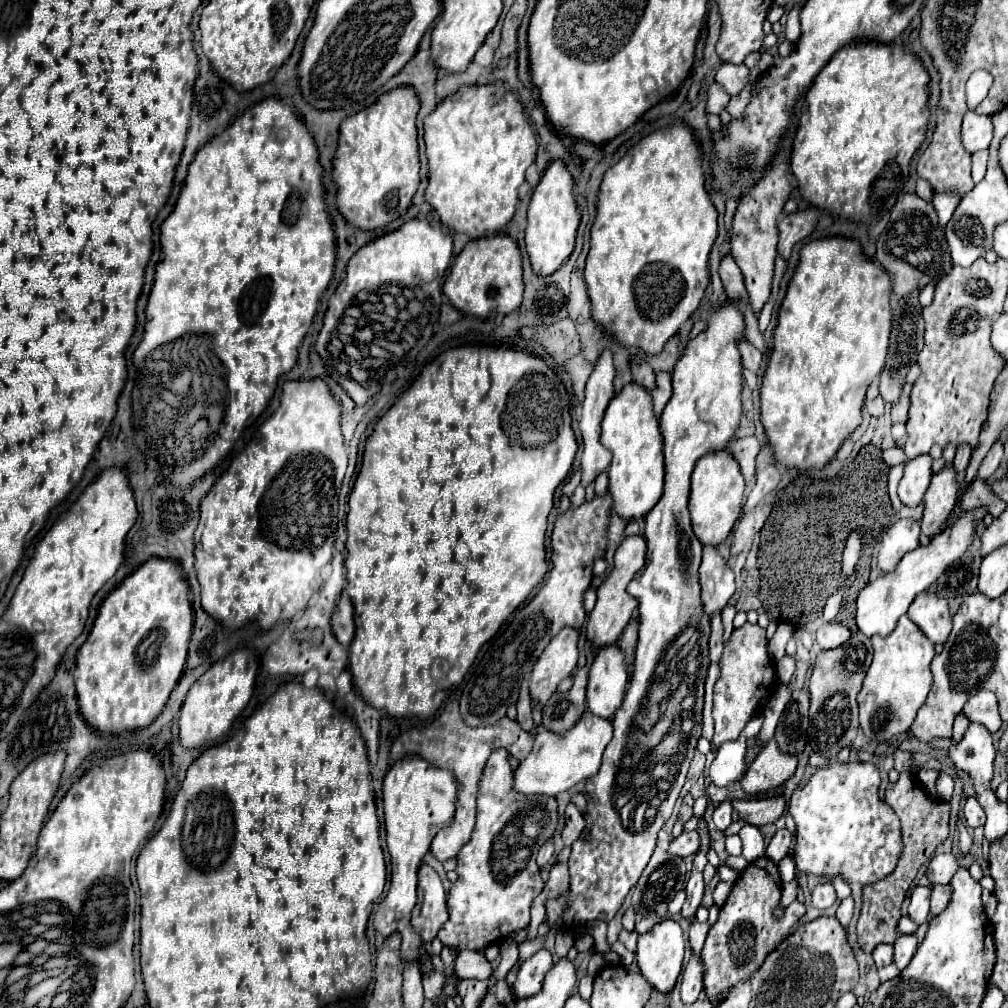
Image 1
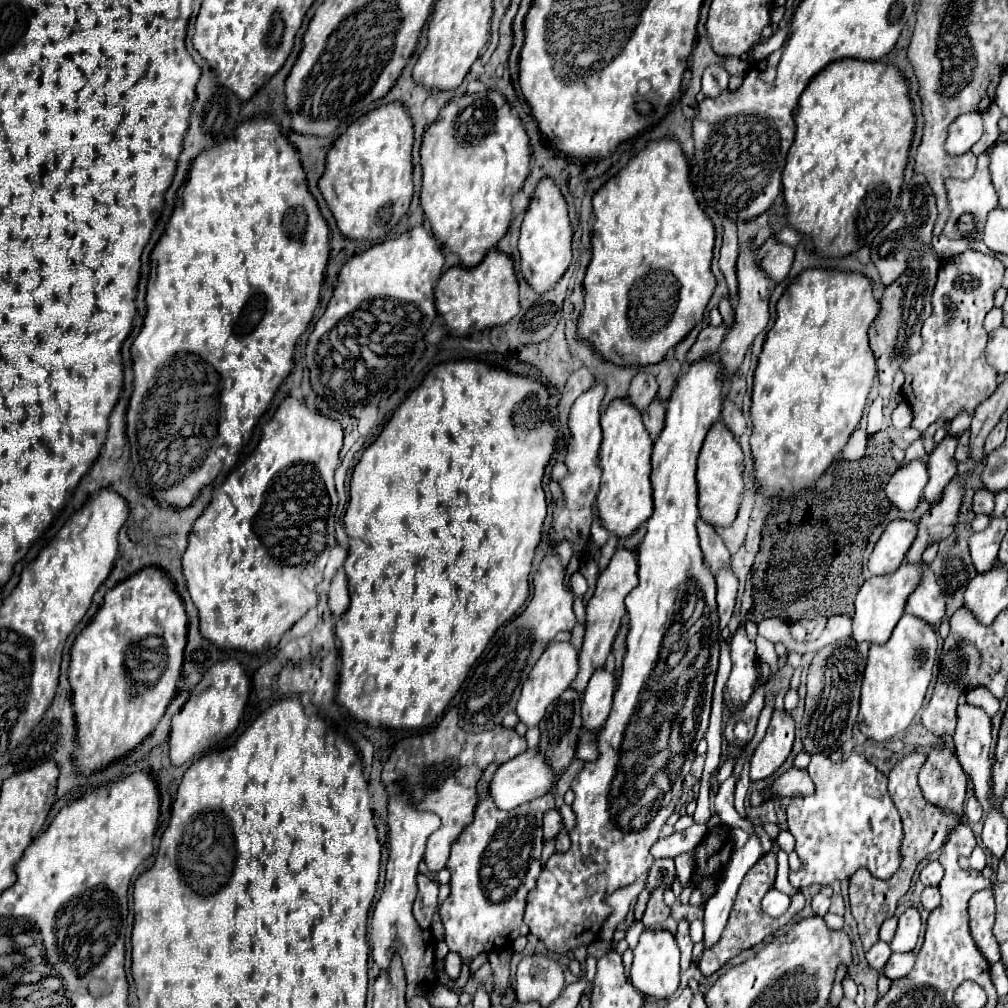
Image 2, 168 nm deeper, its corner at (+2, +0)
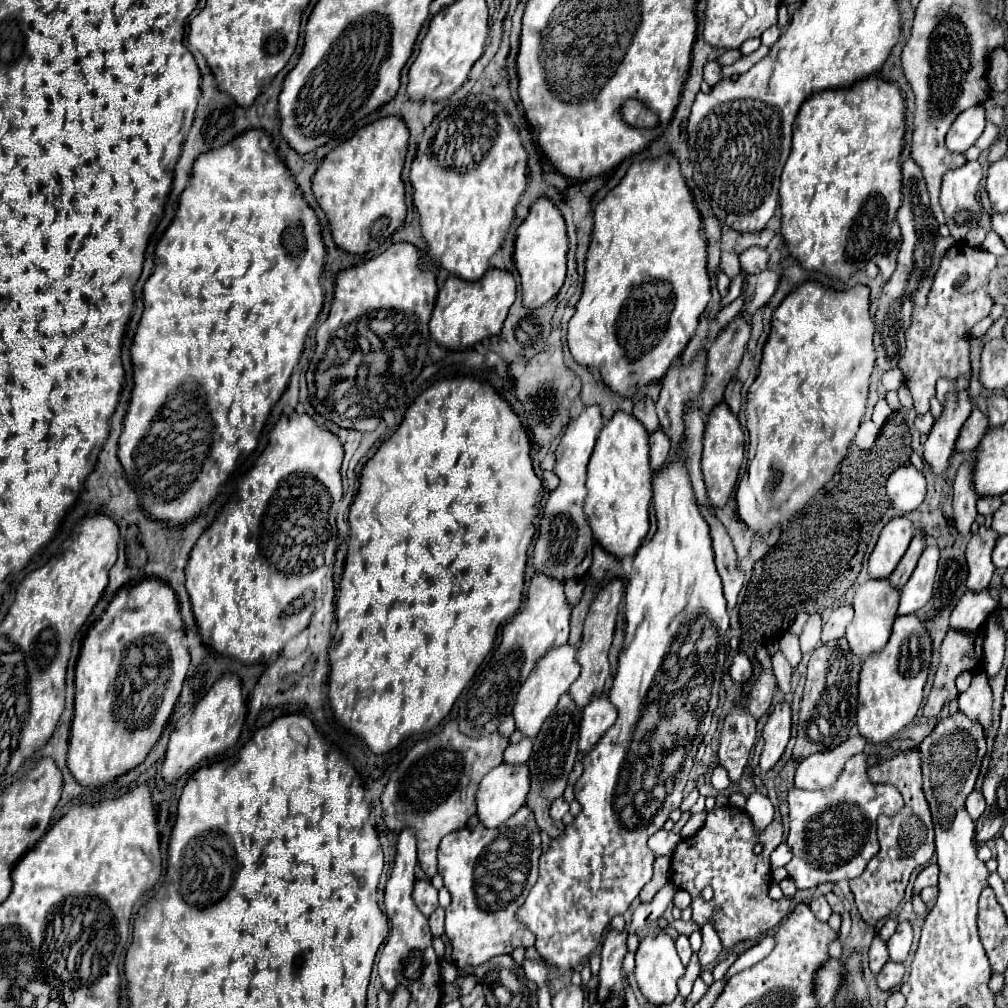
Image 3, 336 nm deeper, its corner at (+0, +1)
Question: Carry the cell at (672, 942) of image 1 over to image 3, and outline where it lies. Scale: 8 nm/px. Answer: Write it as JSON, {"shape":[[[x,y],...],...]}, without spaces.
{"shape":[[[659,933],[659,935],[647,935],[641,943],[639,949],[635,953],[635,981],[639,985],[639,991],[643,993],[643,997],[651,1003],[651,1005],[665,1005],[669,1001],[673,1001],[677,997],[677,979],[685,973],[685,967],[681,963],[681,959],[677,957],[675,951],[675,941],[667,935],[667,933]]]}

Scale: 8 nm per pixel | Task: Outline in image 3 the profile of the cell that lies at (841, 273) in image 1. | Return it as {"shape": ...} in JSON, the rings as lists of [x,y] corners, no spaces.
{"shape":[[[815,281],[797,287],[775,309],[771,319],[771,335],[763,347],[763,359],[757,379],[747,391],[747,429],[749,429],[749,459],[735,501],[737,515],[749,531],[767,537],[781,521],[789,521],[803,509],[819,489],[837,471],[837,465],[847,455],[861,417],[865,413],[869,375],[875,367],[873,351],[875,323],[869,313],[869,287],[855,285],[847,291],[825,289]]]}

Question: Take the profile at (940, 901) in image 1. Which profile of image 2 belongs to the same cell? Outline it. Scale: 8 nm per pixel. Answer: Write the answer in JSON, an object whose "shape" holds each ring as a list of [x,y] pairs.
{"shape":[[[925,888],[921,894],[921,904],[925,910],[935,910],[941,904],[941,896],[939,896],[939,888]]]}

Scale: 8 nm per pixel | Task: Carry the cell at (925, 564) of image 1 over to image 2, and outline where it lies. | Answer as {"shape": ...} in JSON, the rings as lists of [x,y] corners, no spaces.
{"shape":[[[903,562],[899,570],[895,570],[893,574],[887,576],[871,576],[869,580],[865,580],[865,584],[861,586],[861,590],[857,592],[857,598],[854,602],[854,616],[852,617],[852,633],[853,638],[857,642],[863,640],[871,640],[875,644],[883,644],[889,640],[895,624],[899,622],[899,618],[905,612],[905,604],[907,598],[911,596],[911,592],[919,586],[921,578],[923,578],[923,570],[925,570],[925,562]]]}

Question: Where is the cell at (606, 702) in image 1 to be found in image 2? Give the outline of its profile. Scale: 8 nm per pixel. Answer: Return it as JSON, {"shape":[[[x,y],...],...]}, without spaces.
{"shape":[[[599,668],[591,676],[587,690],[583,692],[583,710],[581,710],[583,726],[587,730],[597,732],[605,724],[605,720],[611,712],[615,684],[617,684],[615,676],[609,674],[605,668]]]}

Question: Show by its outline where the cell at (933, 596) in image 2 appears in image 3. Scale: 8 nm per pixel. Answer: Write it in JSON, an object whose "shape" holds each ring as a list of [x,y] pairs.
{"shape":[[[927,545],[919,557],[919,563],[901,589],[897,615],[909,615],[921,609],[933,595],[933,583],[937,573],[937,545]]]}

